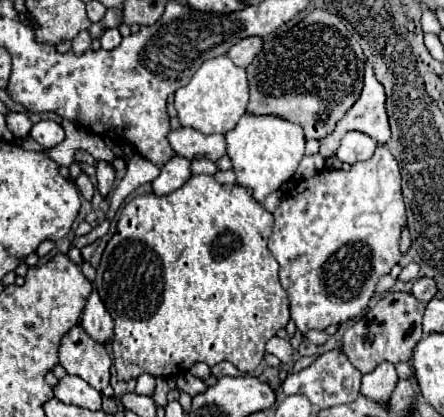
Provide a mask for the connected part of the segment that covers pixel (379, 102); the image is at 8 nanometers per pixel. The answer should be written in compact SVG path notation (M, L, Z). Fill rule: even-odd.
M365 66L365 82L363 82L363 90L361 90L357 102L337 122L335 130L319 140L319 144L321 144L319 154L323 158L331 158L337 152L341 138L349 130L363 132L363 134L375 138L379 144L385 144L391 138L387 110L385 110L385 90L375 80L371 66Z

